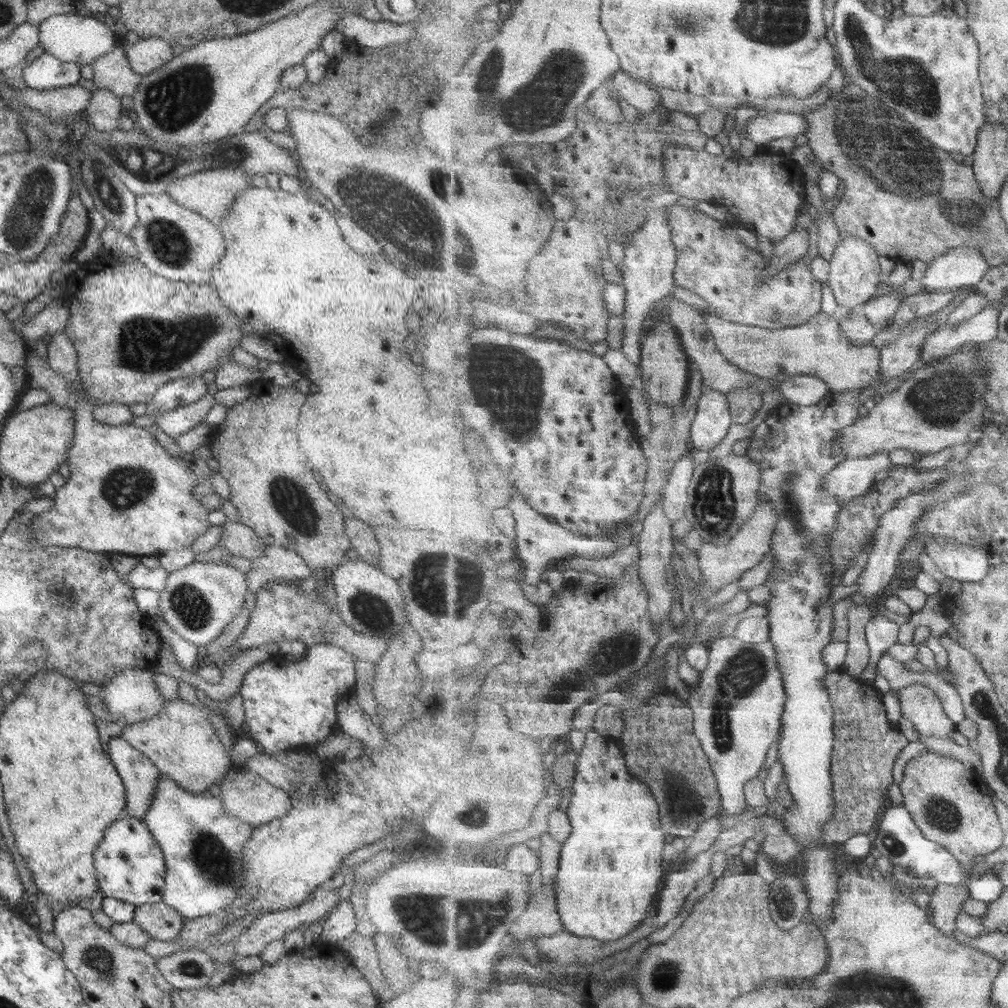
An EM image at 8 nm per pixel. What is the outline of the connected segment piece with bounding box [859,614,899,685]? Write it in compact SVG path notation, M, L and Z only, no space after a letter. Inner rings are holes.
M875 615L866 626L866 635L869 647L869 666L861 672L859 679L865 685L873 685L875 668L881 657L892 646L897 644L899 638L899 624L892 622L884 615Z

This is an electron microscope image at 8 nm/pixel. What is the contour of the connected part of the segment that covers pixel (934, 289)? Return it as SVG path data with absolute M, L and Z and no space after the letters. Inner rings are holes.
M960 246L929 262L921 282L923 293L952 294L961 287L976 288L990 268L977 247Z

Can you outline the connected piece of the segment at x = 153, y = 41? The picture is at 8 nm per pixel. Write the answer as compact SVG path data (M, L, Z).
M140 38L135 44L125 47L125 54L131 71L143 76L161 69L166 62L173 58L171 45L160 38Z

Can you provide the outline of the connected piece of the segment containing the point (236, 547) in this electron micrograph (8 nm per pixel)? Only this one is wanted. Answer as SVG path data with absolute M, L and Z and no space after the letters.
M230 520L221 527L224 529L219 543L224 545L227 552L247 559L259 557L264 553L264 549L255 543L254 535L241 522Z

